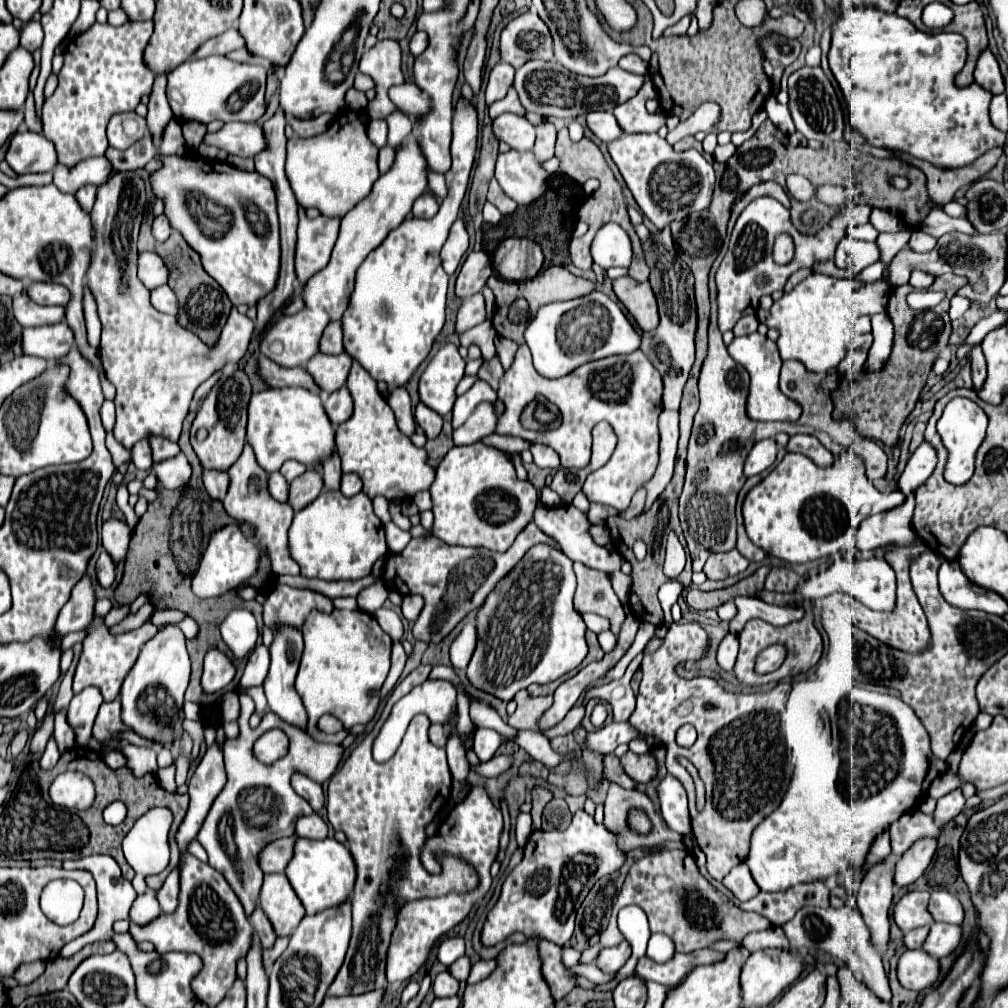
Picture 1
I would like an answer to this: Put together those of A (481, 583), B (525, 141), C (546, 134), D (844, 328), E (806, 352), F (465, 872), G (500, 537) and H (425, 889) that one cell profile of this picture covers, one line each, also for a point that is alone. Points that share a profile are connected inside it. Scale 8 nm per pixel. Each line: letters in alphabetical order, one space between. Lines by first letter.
A
B
C
D E
F H
G

